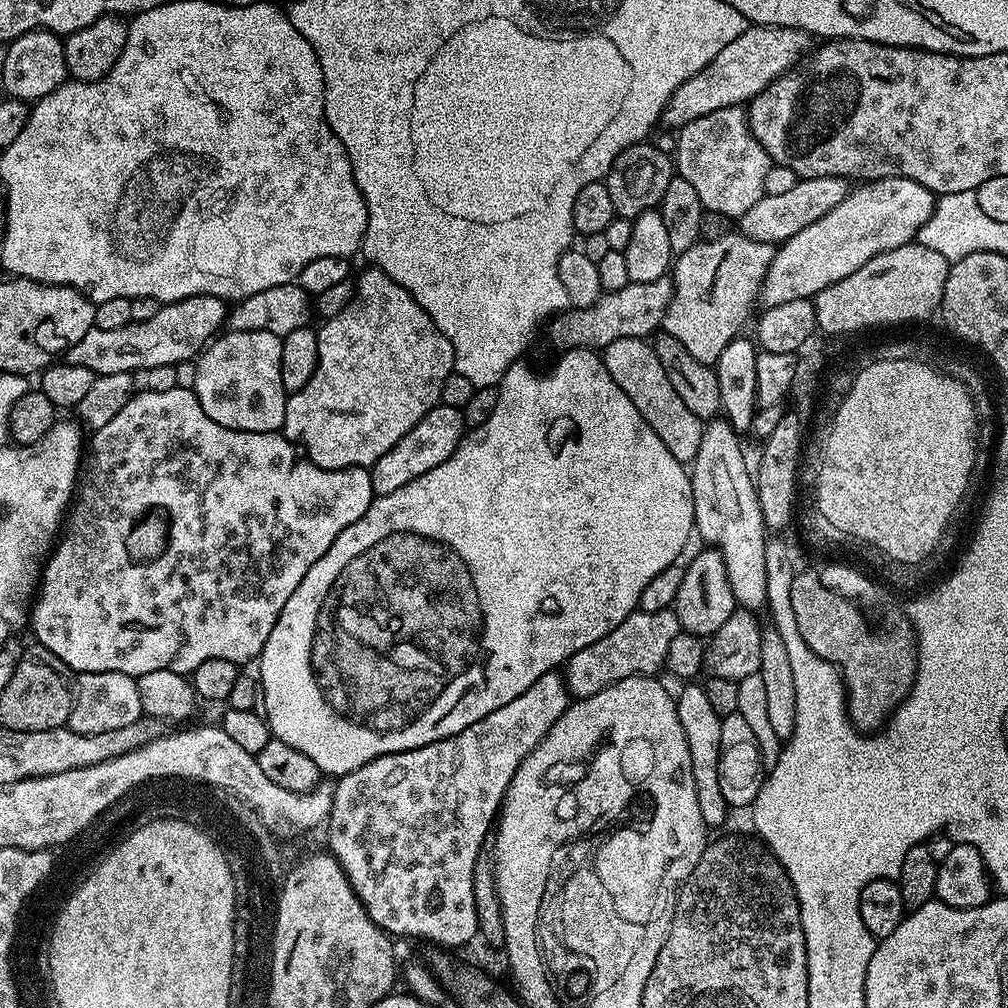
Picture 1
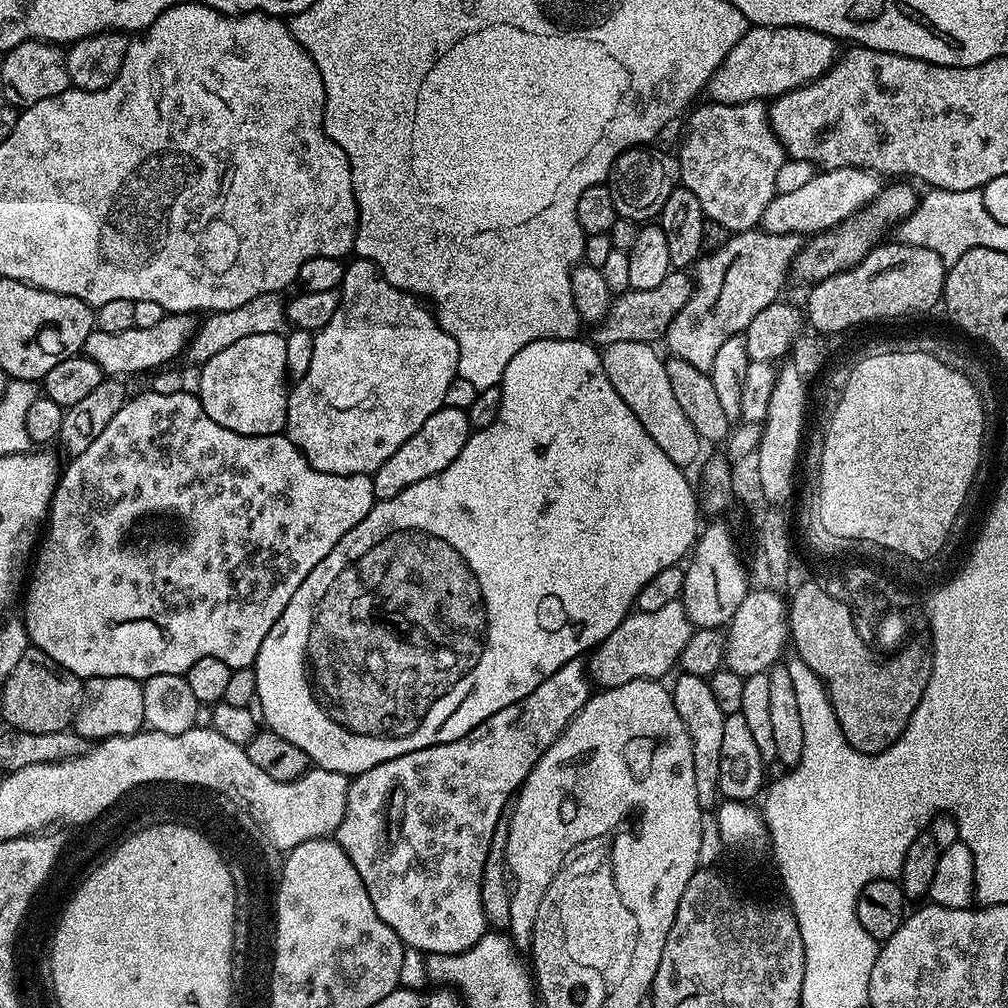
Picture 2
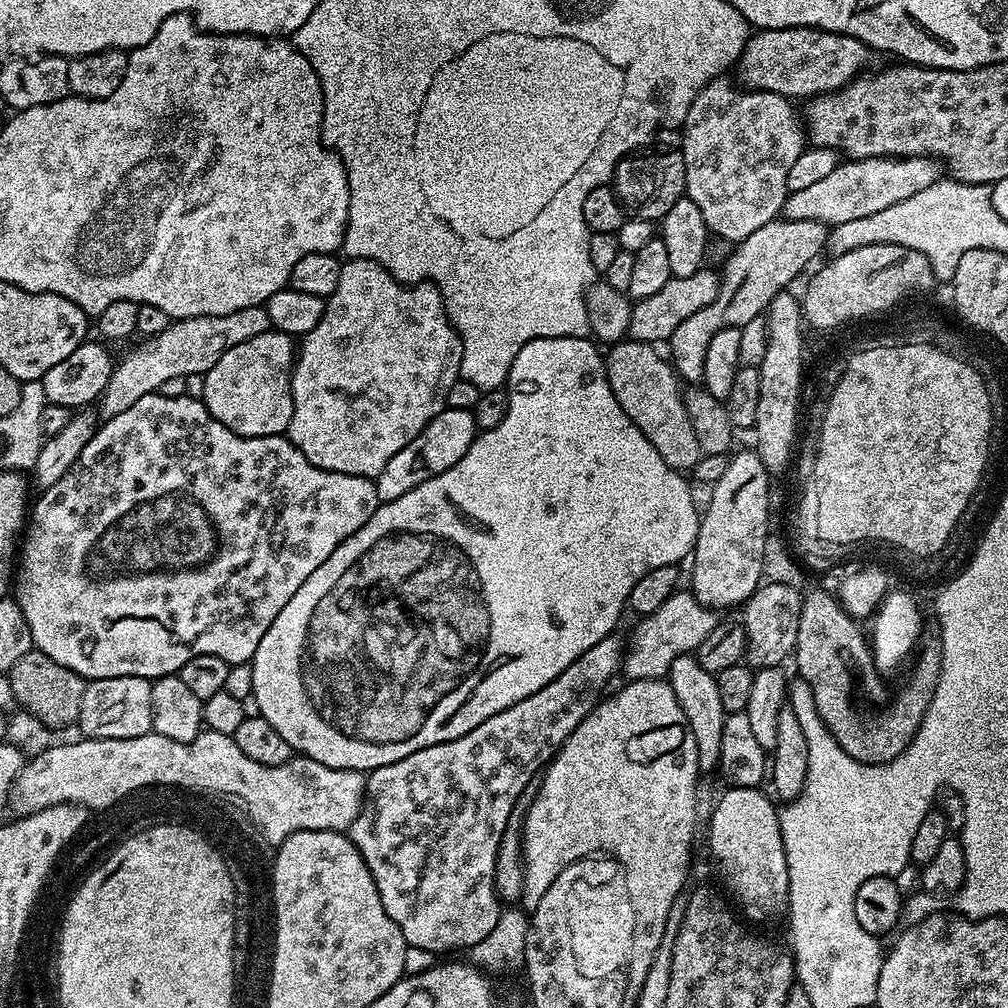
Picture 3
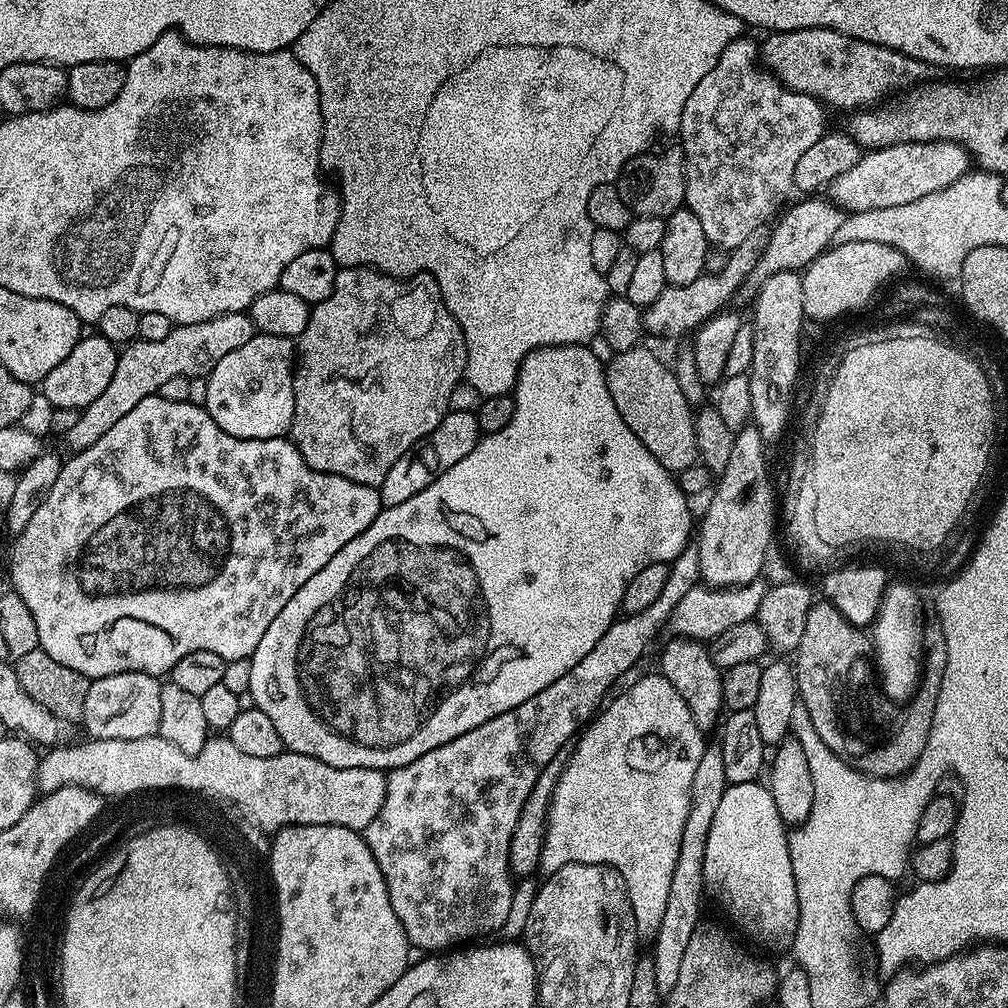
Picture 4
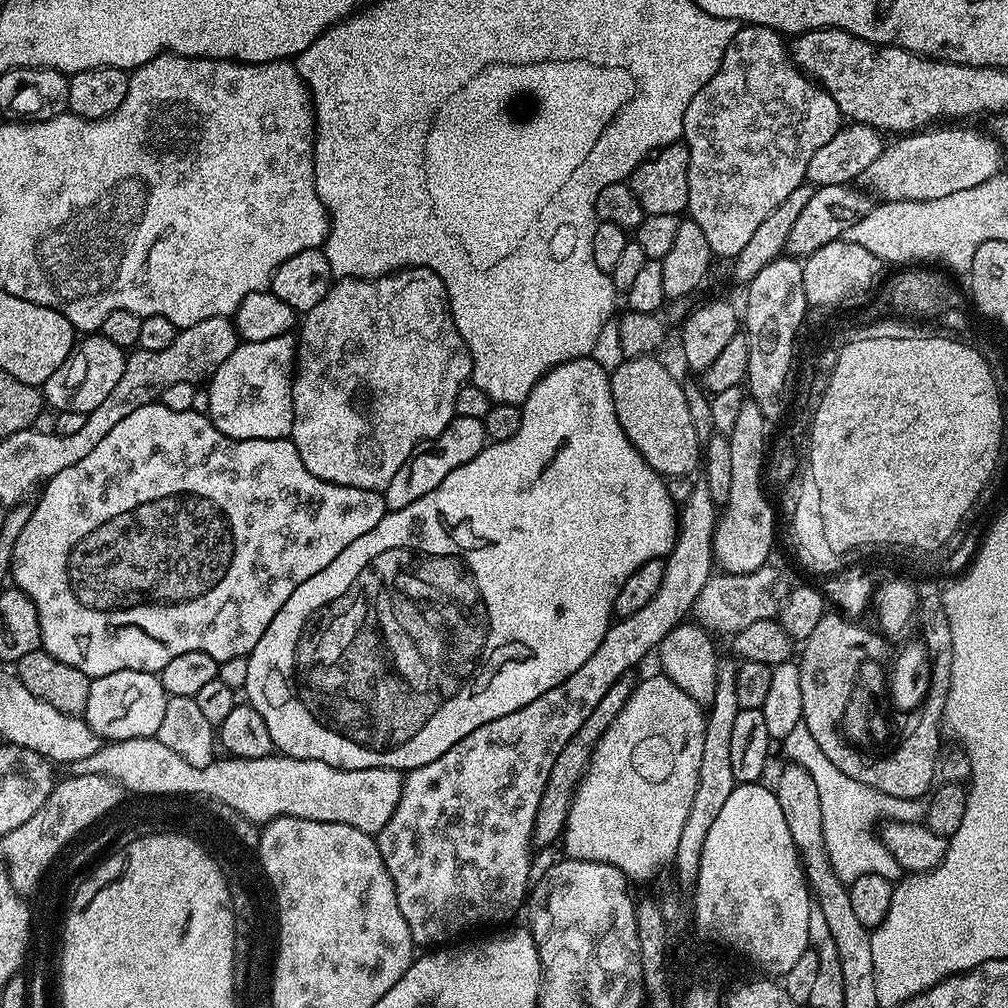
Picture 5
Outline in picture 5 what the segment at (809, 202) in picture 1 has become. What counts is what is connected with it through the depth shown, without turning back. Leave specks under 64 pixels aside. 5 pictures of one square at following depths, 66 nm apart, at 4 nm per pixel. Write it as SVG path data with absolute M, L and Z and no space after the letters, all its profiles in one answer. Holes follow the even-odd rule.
M936 126L931 130L921 130L901 135L889 143L874 158L871 166L866 166L862 177L869 193L880 195L881 201L922 202L924 196L930 199L946 198L958 194L958 190L970 190L970 186L980 186L990 178L1001 175L1005 149L1000 147L995 136L987 131L975 132L968 126Z

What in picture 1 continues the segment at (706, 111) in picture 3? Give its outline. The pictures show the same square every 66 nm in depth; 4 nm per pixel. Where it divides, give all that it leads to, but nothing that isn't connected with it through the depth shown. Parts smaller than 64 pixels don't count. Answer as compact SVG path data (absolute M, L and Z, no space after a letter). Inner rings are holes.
M743 107L714 110L714 114L694 118L694 122L679 129L677 136L680 137L674 151L675 171L694 186L705 212L739 218L765 195L766 170L770 170L773 163L748 129Z

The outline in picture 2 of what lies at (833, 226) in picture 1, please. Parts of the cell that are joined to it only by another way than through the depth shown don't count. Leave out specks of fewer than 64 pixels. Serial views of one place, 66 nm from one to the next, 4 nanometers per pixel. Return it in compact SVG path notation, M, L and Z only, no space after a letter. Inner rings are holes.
M911 183L889 184L892 185L889 188L888 185L881 187L879 194L850 218L846 218L834 228L829 228L827 232L815 233L796 255L795 275L800 275L802 279L808 280L807 282L824 280L844 268L853 268L859 260L866 258L866 254L887 237L884 235L887 234L888 228L895 229L901 220L905 220L916 209L918 203L918 192L911 188Z

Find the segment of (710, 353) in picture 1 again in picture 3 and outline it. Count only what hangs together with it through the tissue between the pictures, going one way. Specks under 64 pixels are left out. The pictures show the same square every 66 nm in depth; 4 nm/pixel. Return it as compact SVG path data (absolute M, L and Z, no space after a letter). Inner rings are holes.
M783 218L766 222L766 226L754 230L750 238L739 241L719 273L720 289L714 302L698 310L698 314L690 314L690 318L674 330L670 363L677 377L685 385L699 385L706 370L706 346L710 346L710 338L714 338L718 330L741 329L746 322L761 316L771 300L789 287L791 280L805 275L804 267L823 253L826 241L828 228L818 221Z

